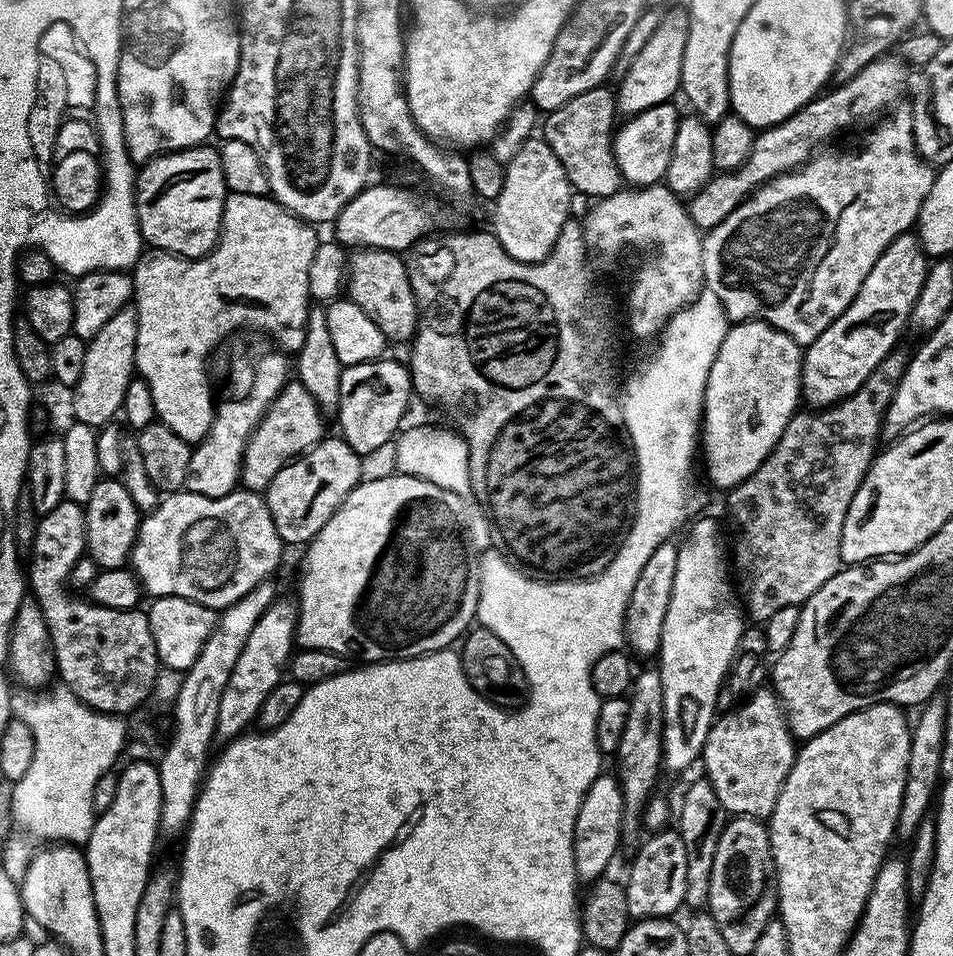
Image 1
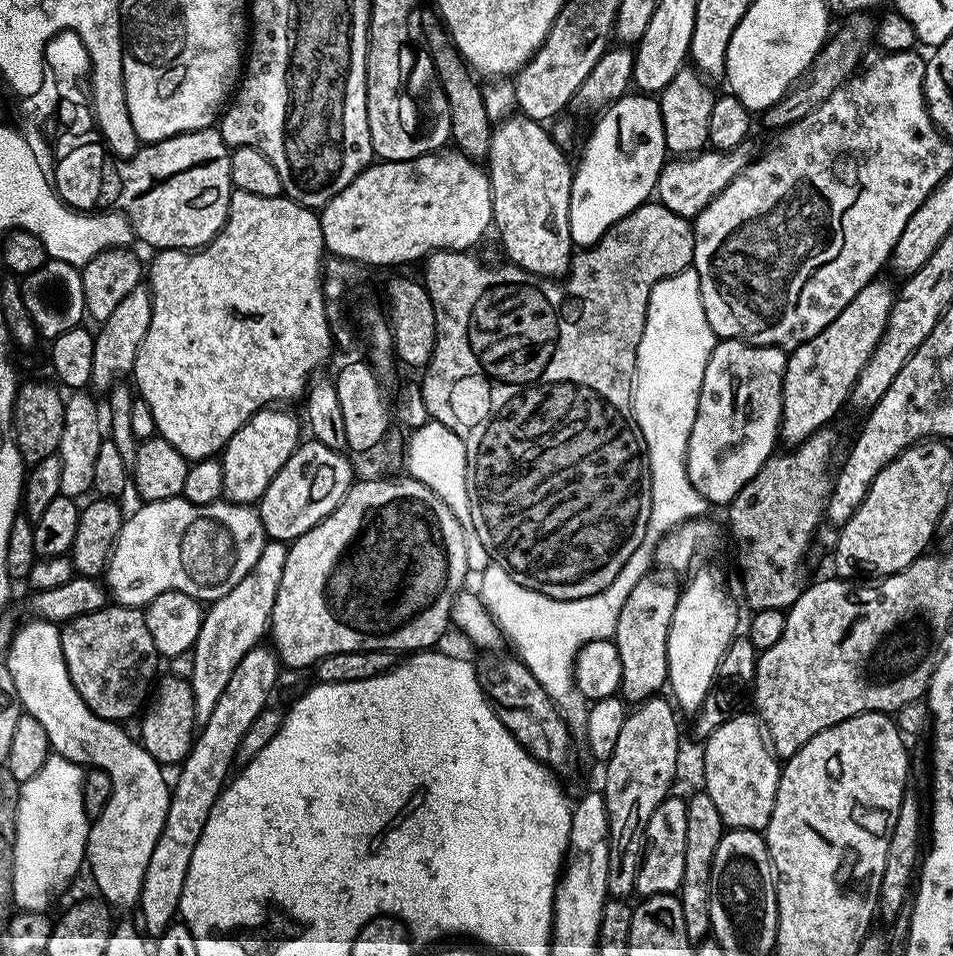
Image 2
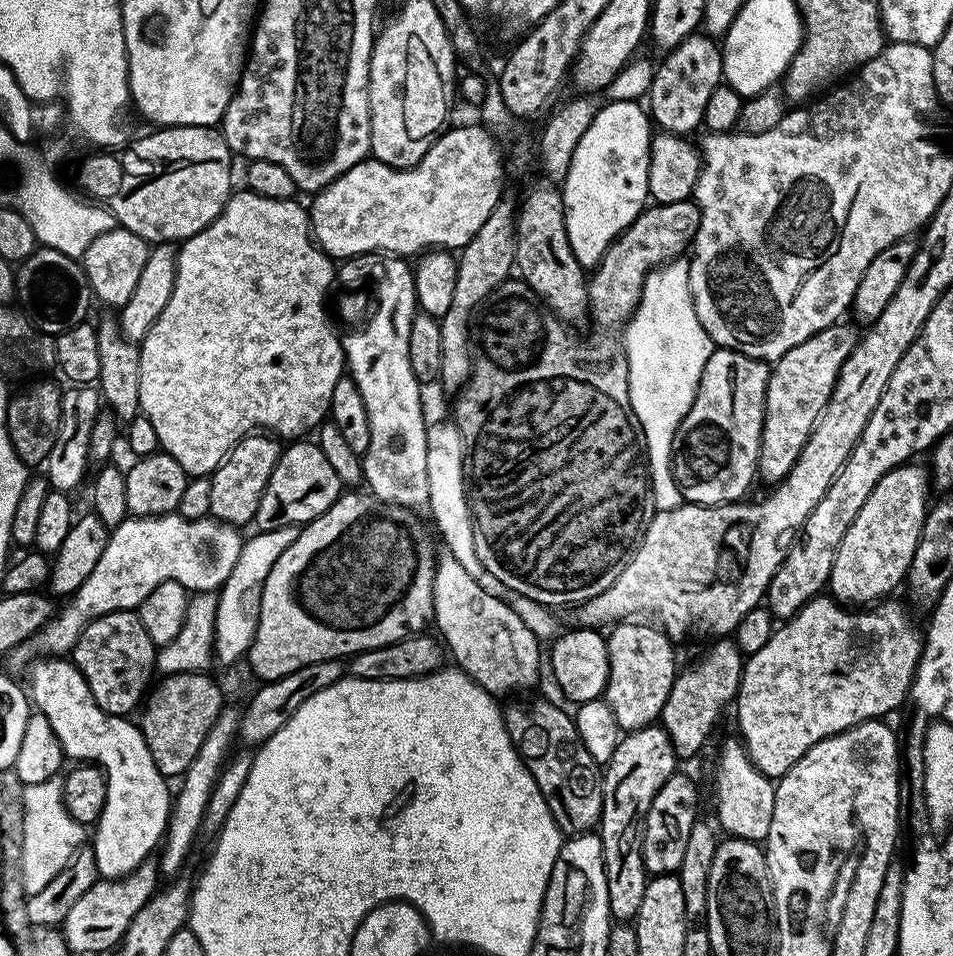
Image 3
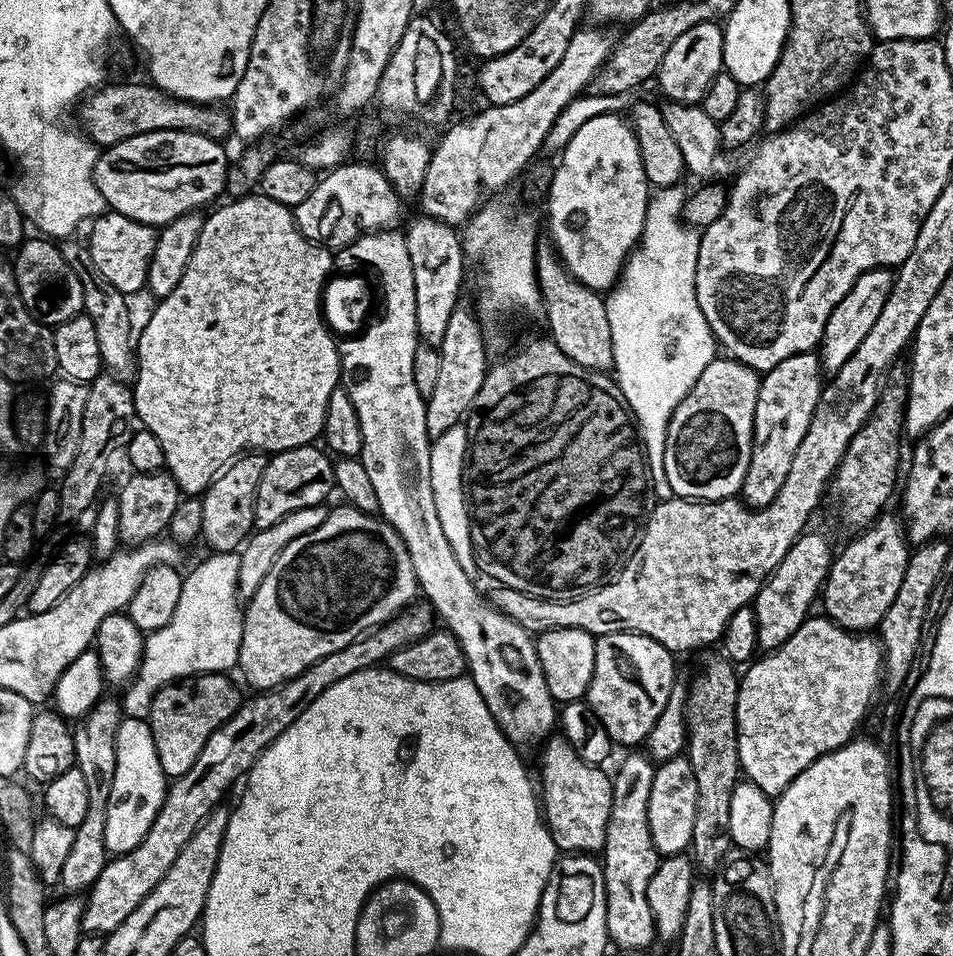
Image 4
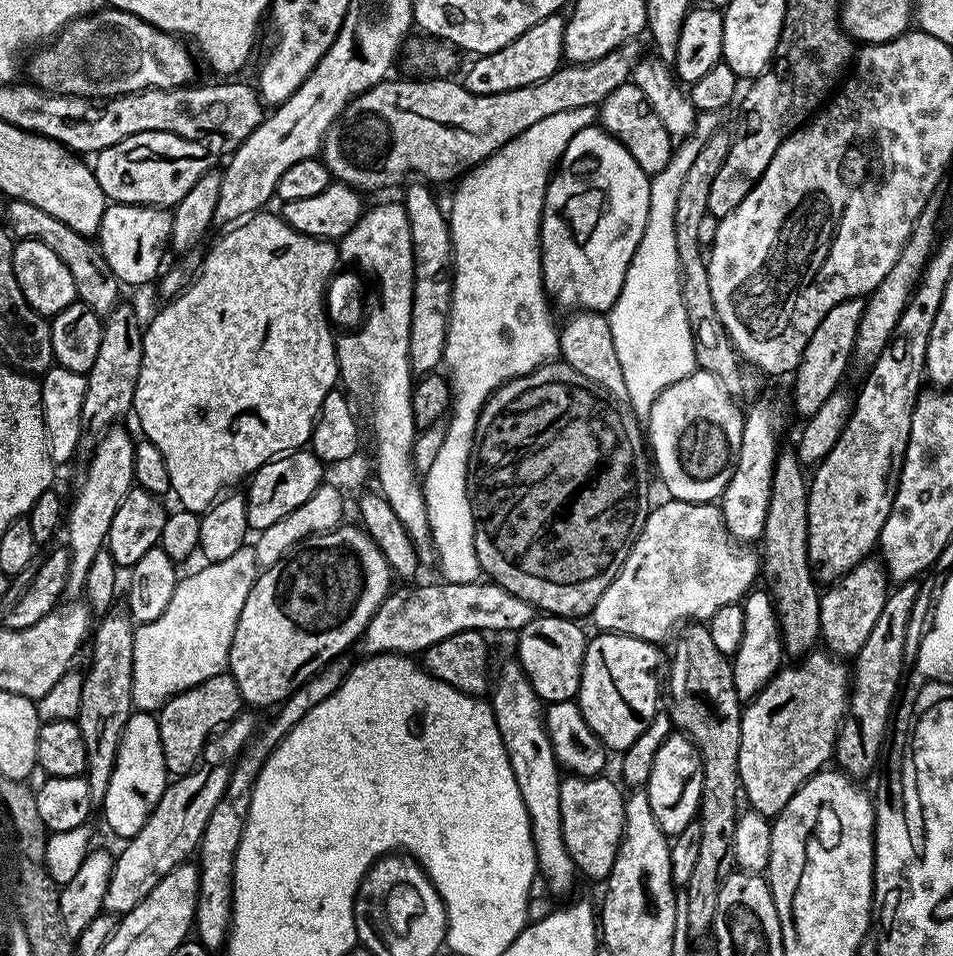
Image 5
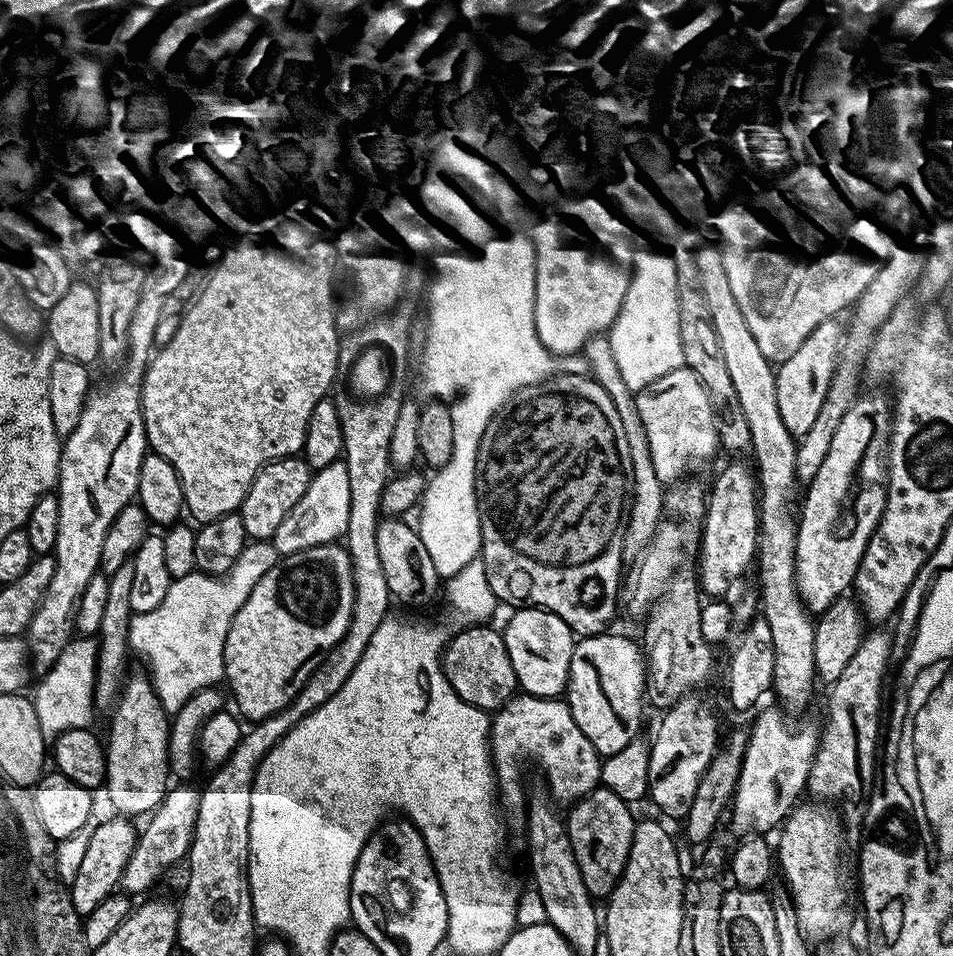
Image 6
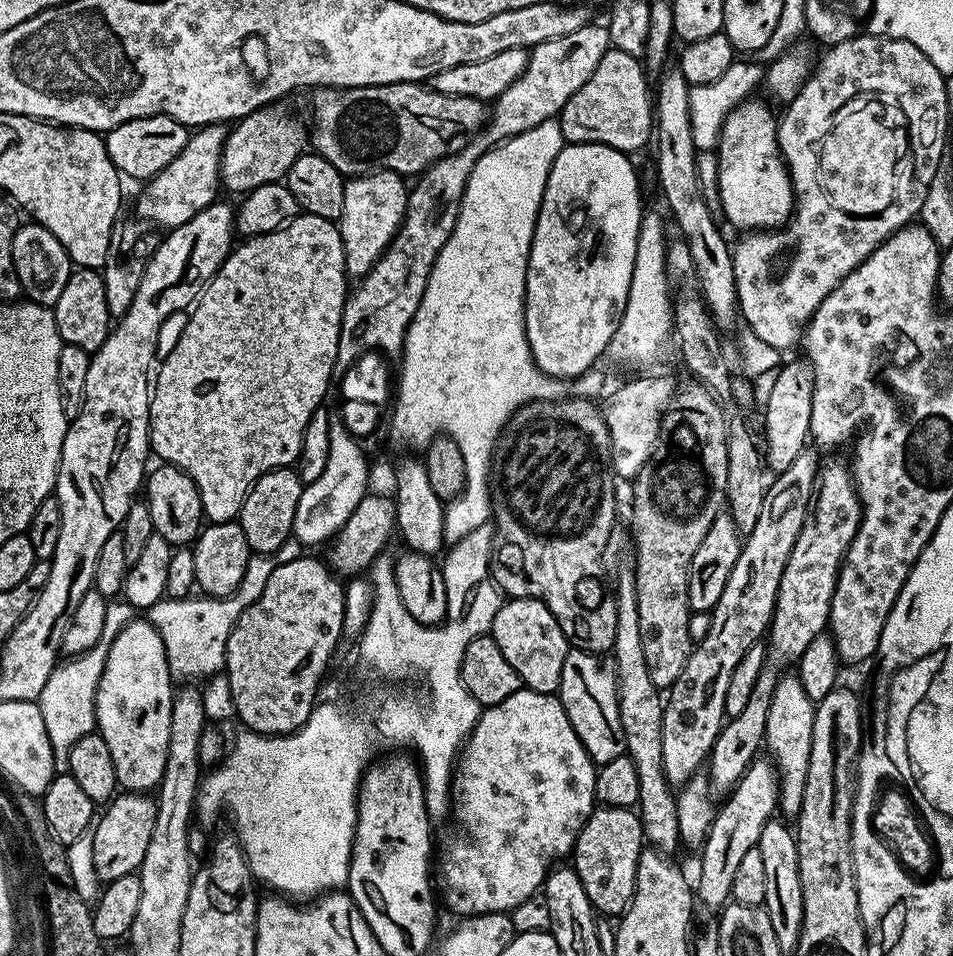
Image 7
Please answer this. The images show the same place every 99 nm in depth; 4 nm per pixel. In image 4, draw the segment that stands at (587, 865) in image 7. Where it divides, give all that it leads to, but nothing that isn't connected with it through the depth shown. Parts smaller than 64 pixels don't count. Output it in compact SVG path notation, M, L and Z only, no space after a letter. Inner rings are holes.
M556 734L543 741L544 757L540 760L538 788L542 793L542 819L547 824L557 849L564 854L600 854L606 842L606 826L610 822L612 777L603 767L582 762L574 746L563 735Z

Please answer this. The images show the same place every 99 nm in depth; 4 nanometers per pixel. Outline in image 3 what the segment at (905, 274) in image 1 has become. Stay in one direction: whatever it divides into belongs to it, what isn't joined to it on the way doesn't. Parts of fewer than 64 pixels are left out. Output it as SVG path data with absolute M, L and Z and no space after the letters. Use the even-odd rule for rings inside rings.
M837 322L829 328L823 328L818 334L806 338L806 342L794 346L794 350L786 350L786 354L782 354L782 358L771 365L766 388L766 410L764 429L760 439L760 457L756 463L759 479L761 481L764 479L768 486L779 484L786 478L786 474L790 474L790 470L798 462L798 454L802 454L802 446L806 446L810 434L816 429L816 423L826 402L830 402L830 394L834 390L838 374L846 358L850 358L858 339L858 331L856 332L855 328L857 325L844 323Z

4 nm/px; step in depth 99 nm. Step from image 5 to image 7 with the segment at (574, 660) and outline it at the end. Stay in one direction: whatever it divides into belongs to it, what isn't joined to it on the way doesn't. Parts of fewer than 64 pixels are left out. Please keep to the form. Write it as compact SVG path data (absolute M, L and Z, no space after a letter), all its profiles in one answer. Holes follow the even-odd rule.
M508 598L494 614L490 633L498 642L498 650L506 654L506 662L518 670L521 681L533 692L555 693L560 686L562 662L566 662L568 639L562 634L554 614L539 598Z

